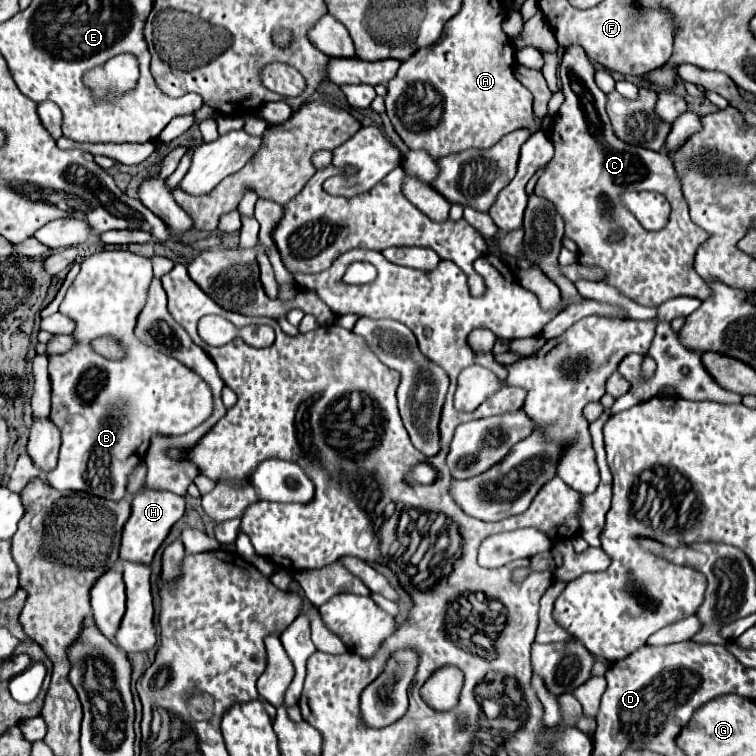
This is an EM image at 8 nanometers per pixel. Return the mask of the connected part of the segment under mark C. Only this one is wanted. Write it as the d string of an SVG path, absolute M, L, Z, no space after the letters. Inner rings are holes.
M571 46L565 50L559 66L565 102L555 116L553 132L549 130L555 156L539 178L535 194L553 202L565 218L565 236L577 242L579 262L601 266L607 272L605 282L619 288L631 300L643 306L659 306L675 296L705 300L709 288L695 272L693 256L707 238L707 232L689 216L675 166L667 154L661 156L615 136L605 112L605 94L595 84L593 74L593 64L583 48ZM623 190L653 190L667 196L671 204L667 226L659 232L647 232L641 224L635 224L635 218L617 198ZM615 228L621 228L625 238L619 244L609 244L607 236Z

